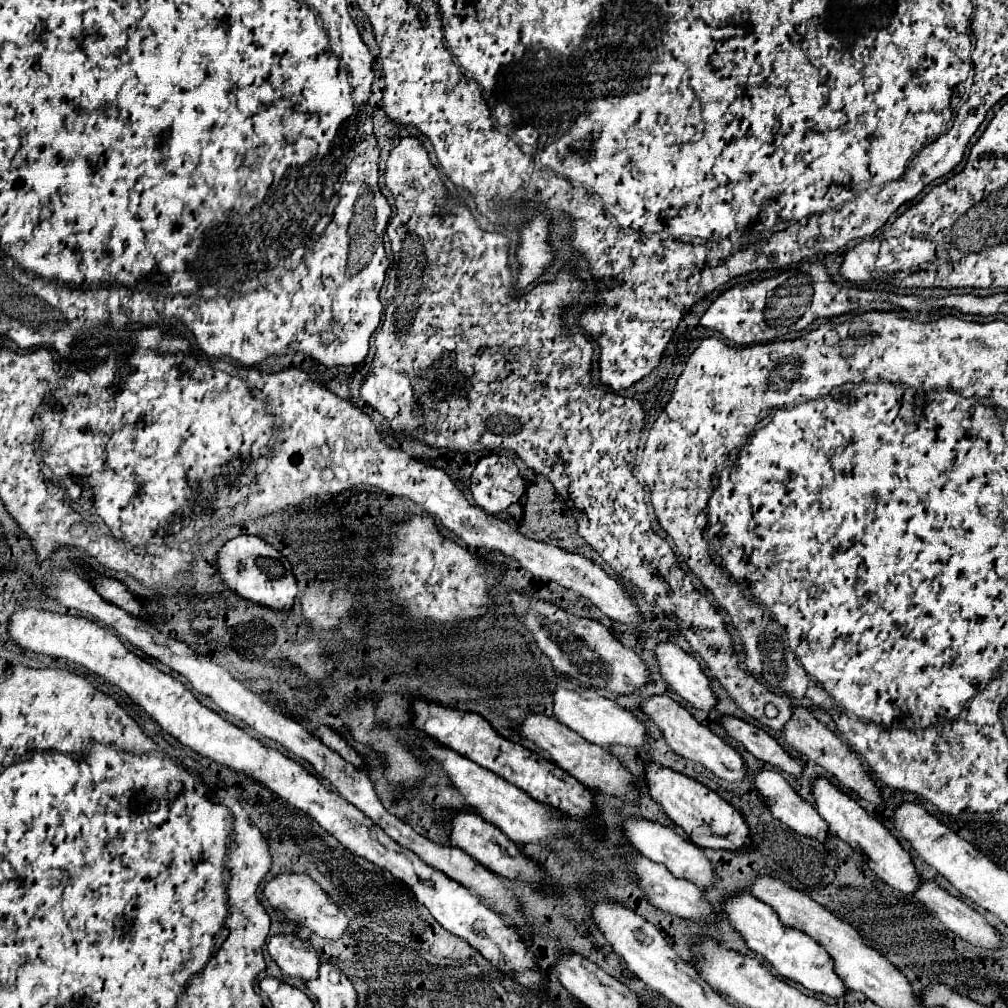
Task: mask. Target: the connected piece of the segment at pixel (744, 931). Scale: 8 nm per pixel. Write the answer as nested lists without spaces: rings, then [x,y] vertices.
[[[741,893],[731,901],[729,899],[725,901],[725,913],[731,925],[735,927],[735,931],[743,935],[747,947],[753,953],[761,955],[765,961],[769,961],[771,967],[777,969],[781,977],[801,983],[805,989],[827,995],[831,999],[839,999],[847,995],[849,989],[845,987],[845,983],[841,983],[841,977],[837,977],[829,953],[825,953],[825,949],[821,949],[821,945],[817,945],[809,935],[783,925],[777,913],[767,903],[759,901],[751,893]]]

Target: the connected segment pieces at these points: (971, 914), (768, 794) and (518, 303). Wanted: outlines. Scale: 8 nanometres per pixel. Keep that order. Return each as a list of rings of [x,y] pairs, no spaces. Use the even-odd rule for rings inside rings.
[[[921,881],[915,897],[925,903],[925,907],[933,911],[947,929],[951,929],[971,945],[993,951],[1001,947],[1001,935],[997,933],[997,929],[989,925],[973,907],[949,895],[937,883]]]
[[[761,769],[755,775],[755,785],[771,813],[781,823],[789,825],[793,831],[805,837],[819,839],[821,843],[827,841],[829,827],[825,825],[825,819],[817,813],[817,809],[811,803],[803,801],[793,791],[793,787],[781,777],[781,773]]]
[[[415,137],[401,139],[401,143],[391,151],[391,155],[389,155],[389,159],[387,159],[387,167],[385,167],[385,185],[387,185],[387,189],[391,191],[393,201],[395,201],[395,203],[393,203],[393,205],[395,205],[395,217],[391,219],[391,223],[389,223],[389,227],[387,227],[387,235],[389,235],[393,259],[391,259],[389,277],[387,277],[389,281],[387,281],[387,291],[385,291],[385,299],[387,299],[385,321],[383,321],[383,325],[379,327],[377,337],[375,337],[375,339],[377,339],[377,341],[375,341],[375,345],[377,345],[377,355],[375,355],[375,361],[373,361],[373,369],[371,369],[369,377],[365,379],[365,383],[363,383],[363,387],[361,387],[363,399],[365,399],[373,409],[377,409],[377,411],[389,421],[389,425],[391,425],[393,431],[405,431],[405,433],[409,433],[409,435],[413,435],[413,437],[419,437],[421,441],[429,443],[431,447],[445,447],[445,449],[453,449],[453,451],[487,451],[487,449],[495,449],[495,447],[505,447],[505,449],[511,449],[513,453],[517,453],[519,459],[521,459],[525,465],[529,465],[531,469],[535,469],[535,473],[541,473],[541,475],[549,477],[551,483],[555,485],[557,493],[559,493],[565,501],[573,501],[575,509],[583,513],[583,517],[581,517],[581,521],[579,521],[579,523],[581,523],[581,525],[579,525],[579,535],[581,535],[581,537],[583,537],[583,539],[585,539],[585,541],[587,541],[587,543],[589,543],[589,545],[605,559],[605,563],[615,571],[615,575],[617,575],[623,583],[629,583],[629,585],[637,587],[637,591],[643,595],[643,599],[645,599],[649,605],[663,609],[667,615],[673,615],[673,619],[681,617],[681,619],[677,619],[677,623],[679,623],[679,627],[681,627],[681,633],[687,637],[687,641],[691,643],[693,651],[697,651],[697,653],[701,655],[701,659],[707,663],[711,675],[727,689],[727,693],[731,695],[731,699],[733,699],[747,715],[751,715],[753,719],[757,719],[757,721],[761,721],[763,725],[771,727],[775,733],[781,733],[783,727],[785,727],[785,723],[787,723],[787,721],[791,719],[791,715],[793,715],[795,703],[793,703],[791,699],[787,699],[787,697],[777,697],[777,695],[771,693],[765,685],[757,683],[755,677],[751,677],[747,671],[743,671],[743,669],[739,667],[739,657],[737,657],[737,653],[735,653],[733,639],[731,639],[731,635],[727,633],[723,615],[717,611],[717,607],[713,605],[713,601],[711,601],[705,593],[701,593],[701,591],[691,583],[691,579],[687,577],[687,573],[688,570],[690,572],[692,571],[687,567],[685,561],[683,561],[683,557],[677,553],[672,537],[661,528],[657,521],[650,501],[651,493],[647,485],[641,481],[639,469],[637,469],[651,428],[646,426],[645,411],[643,411],[641,403],[635,401],[635,399],[623,399],[622,396],[612,390],[603,390],[592,384],[591,357],[593,357],[593,347],[591,347],[591,343],[589,343],[583,335],[568,333],[557,337],[557,333],[567,333],[567,329],[563,326],[562,319],[558,314],[559,309],[570,305],[577,300],[582,295],[582,290],[584,290],[586,286],[585,283],[577,281],[571,269],[565,269],[565,271],[559,273],[559,279],[557,279],[555,283],[538,284],[531,293],[527,293],[527,295],[523,295],[523,297],[509,297],[507,291],[511,291],[511,269],[509,269],[509,265],[507,265],[507,239],[505,239],[501,233],[487,233],[487,231],[481,231],[481,229],[477,227],[477,221],[475,221],[473,215],[469,213],[469,209],[463,207],[463,205],[455,205],[455,207],[461,207],[461,215],[441,215],[441,213],[439,213],[437,201],[453,201],[453,197],[449,197],[449,195],[445,193],[445,187],[443,187],[443,183],[441,183],[441,179],[439,179],[439,175],[437,175],[437,169],[429,163],[427,151],[423,149],[423,145],[421,145]],[[767,703],[773,703],[773,705],[779,709],[779,713],[777,713],[777,717],[775,717],[773,721],[765,721],[763,707],[765,707]]]

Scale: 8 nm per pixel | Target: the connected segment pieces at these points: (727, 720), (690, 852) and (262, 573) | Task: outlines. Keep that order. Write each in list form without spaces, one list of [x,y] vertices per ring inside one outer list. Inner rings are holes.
[[[723,717],[723,727],[735,741],[739,741],[757,759],[771,763],[797,779],[803,775],[801,761],[797,757],[789,755],[781,747],[781,743],[777,739],[773,739],[771,735],[767,735],[763,729],[747,723],[747,721],[741,721],[737,717]]]
[[[625,819],[625,835],[633,841],[633,845],[651,861],[665,865],[675,877],[693,881],[699,887],[713,887],[715,885],[715,867],[713,863],[705,857],[703,849],[693,845],[691,841],[679,837],[671,827],[661,825],[661,823],[653,823],[653,821],[645,821],[645,819]]]
[[[241,535],[229,541],[219,551],[217,565],[225,585],[239,597],[271,607],[275,611],[289,611],[293,607],[297,595],[297,583],[289,571],[289,563],[285,561],[283,555],[277,555],[277,551],[271,545],[267,545],[261,537]]]

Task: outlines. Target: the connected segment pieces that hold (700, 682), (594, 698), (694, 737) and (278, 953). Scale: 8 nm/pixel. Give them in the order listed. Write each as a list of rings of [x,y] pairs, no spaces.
[[[659,643],[655,647],[655,659],[659,663],[663,679],[679,693],[691,707],[701,711],[713,711],[717,705],[717,695],[711,689],[709,677],[703,673],[701,665],[687,655],[675,643]]]
[[[559,679],[557,683],[557,691],[555,691],[555,717],[567,725],[569,729],[573,729],[575,733],[579,733],[583,739],[601,745],[601,747],[609,747],[609,745],[625,745],[625,747],[643,747],[647,745],[647,737],[649,731],[647,727],[635,717],[635,713],[631,709],[625,709],[621,705],[617,705],[615,701],[601,697],[597,691],[593,689],[581,689],[577,685],[573,685],[567,679]]]
[[[655,695],[655,697],[651,697],[643,703],[643,711],[657,723],[657,727],[663,731],[667,743],[671,745],[671,749],[677,755],[681,755],[689,761],[697,761],[697,763],[705,765],[719,779],[725,779],[725,781],[731,781],[731,783],[733,781],[741,783],[745,779],[745,761],[743,761],[743,757],[729,743],[725,743],[721,737],[717,737],[707,725],[701,725],[699,721],[695,721],[695,717],[685,707],[675,703],[671,697]]]
[[[273,935],[267,943],[267,951],[285,977],[297,977],[303,981],[317,977],[319,957],[307,939],[295,935]]]

